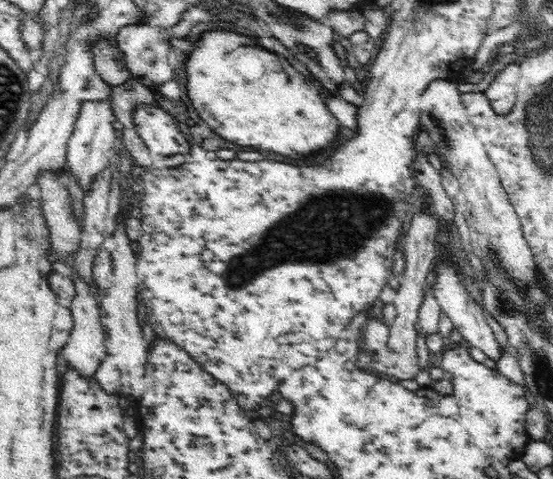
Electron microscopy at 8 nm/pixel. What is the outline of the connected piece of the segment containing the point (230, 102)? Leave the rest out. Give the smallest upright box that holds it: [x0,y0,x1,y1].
[185,30,339,158]

